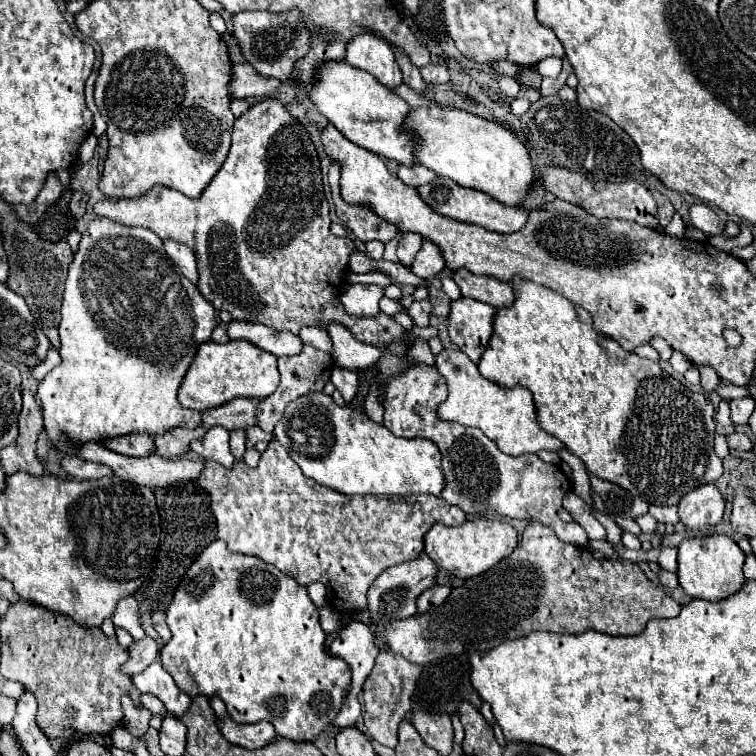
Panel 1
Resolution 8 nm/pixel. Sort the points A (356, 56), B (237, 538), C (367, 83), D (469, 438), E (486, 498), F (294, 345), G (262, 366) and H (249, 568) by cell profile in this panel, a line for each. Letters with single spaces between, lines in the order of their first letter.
A
B
C
D E
F
G
H

